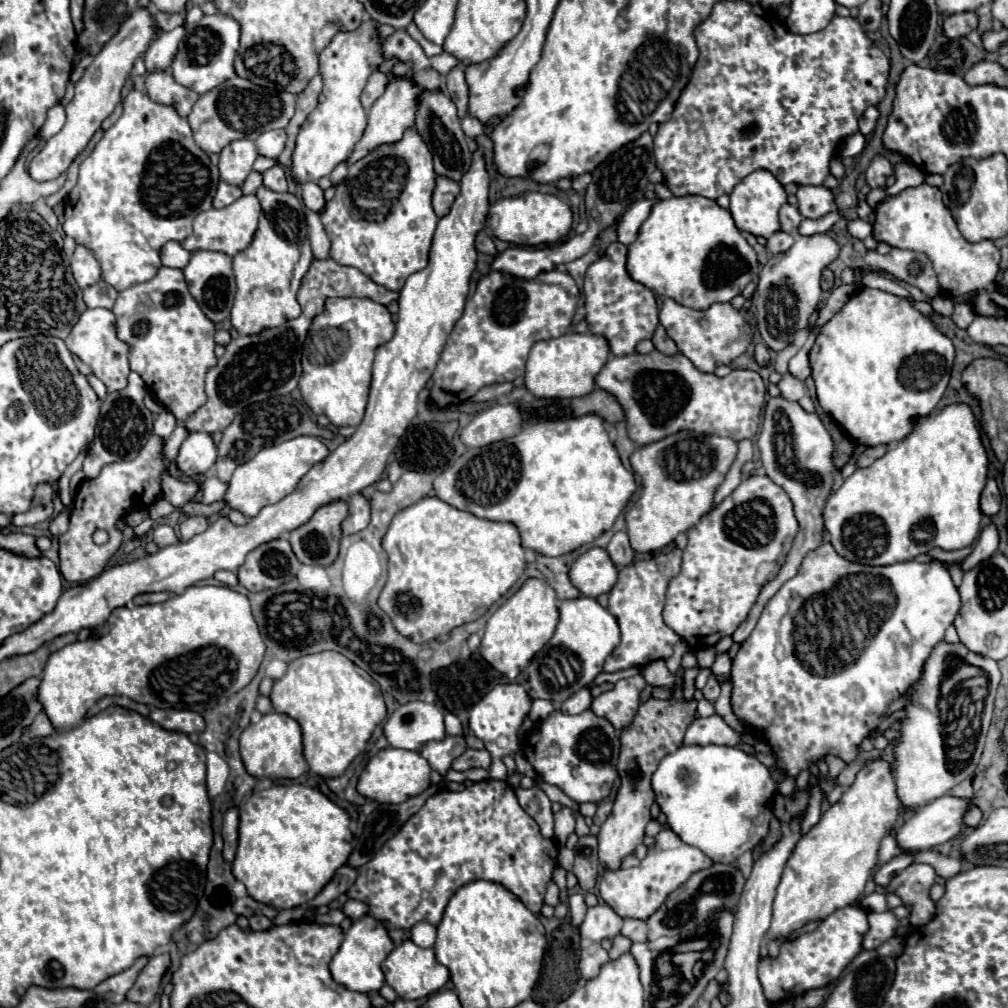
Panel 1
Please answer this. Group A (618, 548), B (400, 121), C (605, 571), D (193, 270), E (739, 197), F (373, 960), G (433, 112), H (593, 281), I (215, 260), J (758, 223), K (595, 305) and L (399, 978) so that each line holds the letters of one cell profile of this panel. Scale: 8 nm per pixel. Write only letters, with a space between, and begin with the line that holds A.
A
B
C
D I
E J
F
G
H K
L

